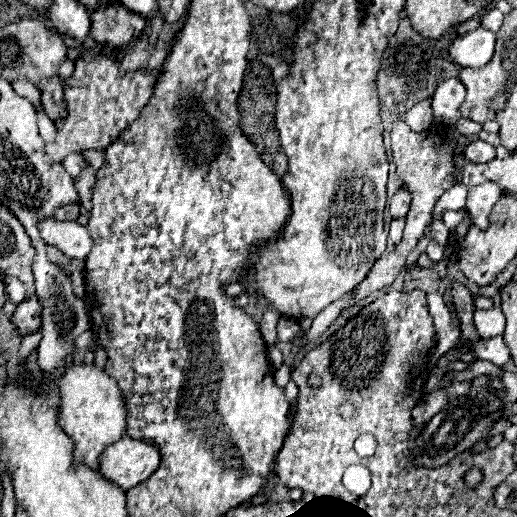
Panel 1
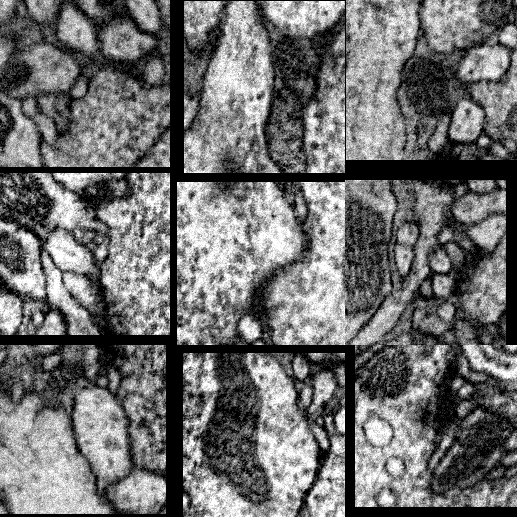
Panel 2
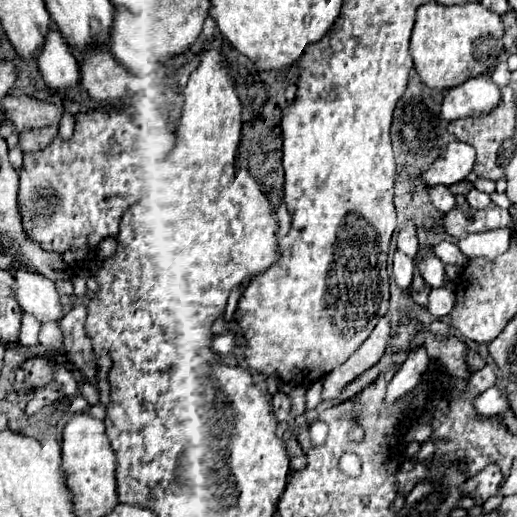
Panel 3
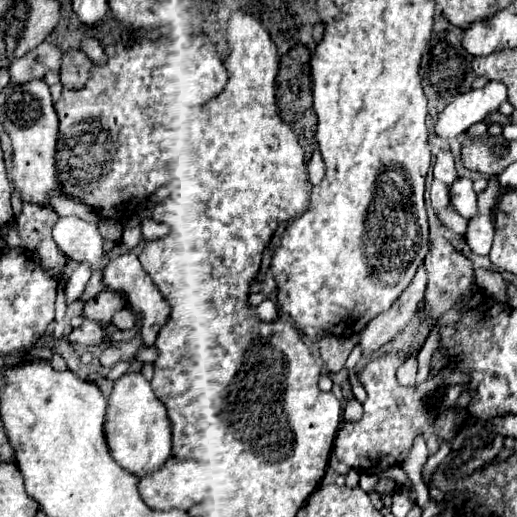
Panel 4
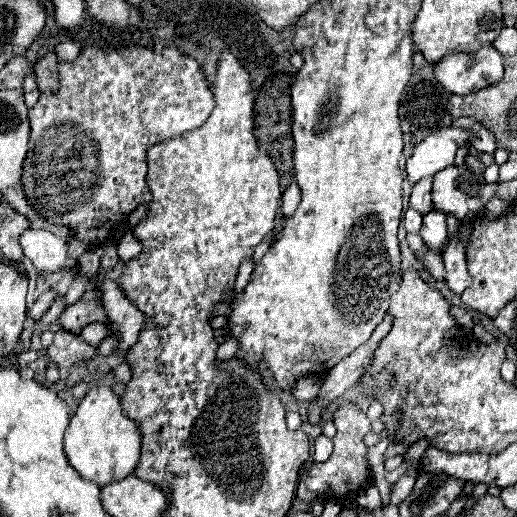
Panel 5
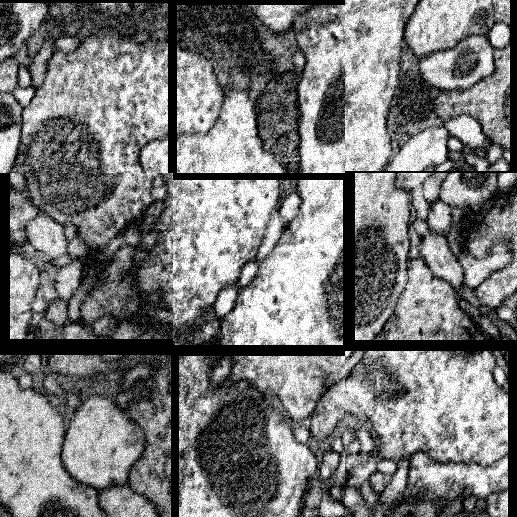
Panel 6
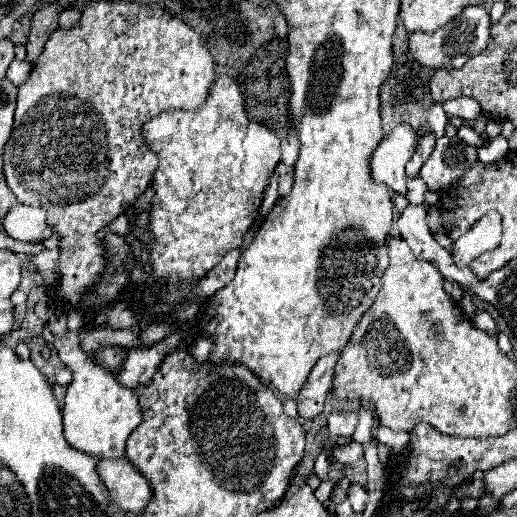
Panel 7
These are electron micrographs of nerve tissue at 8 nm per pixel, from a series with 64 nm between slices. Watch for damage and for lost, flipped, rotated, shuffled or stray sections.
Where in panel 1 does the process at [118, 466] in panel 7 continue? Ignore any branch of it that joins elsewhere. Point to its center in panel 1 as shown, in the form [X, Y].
[130, 462]

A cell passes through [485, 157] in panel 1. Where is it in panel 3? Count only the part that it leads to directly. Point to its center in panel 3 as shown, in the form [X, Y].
[478, 200]

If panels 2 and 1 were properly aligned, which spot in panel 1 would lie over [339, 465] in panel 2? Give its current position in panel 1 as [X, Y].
[309, 426]

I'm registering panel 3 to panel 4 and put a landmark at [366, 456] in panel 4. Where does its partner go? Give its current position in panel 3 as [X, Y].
[312, 512]

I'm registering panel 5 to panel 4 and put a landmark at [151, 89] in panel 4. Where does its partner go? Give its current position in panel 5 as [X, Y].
[128, 105]

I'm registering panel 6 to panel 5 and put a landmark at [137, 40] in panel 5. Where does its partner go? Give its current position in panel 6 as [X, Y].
[132, 42]

